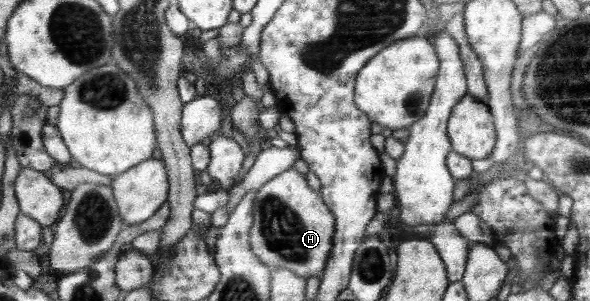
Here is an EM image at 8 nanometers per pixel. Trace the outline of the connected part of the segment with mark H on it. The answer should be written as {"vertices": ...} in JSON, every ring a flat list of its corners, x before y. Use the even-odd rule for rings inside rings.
{"vertices":[[290,167,266,182,256,192,256,197,252,211,255,221,250,233,252,251,272,269,288,268,288,271,306,279,320,278,320,273,327,267,331,250,334,249,335,214,324,203,322,196,308,184,306,175]]}

